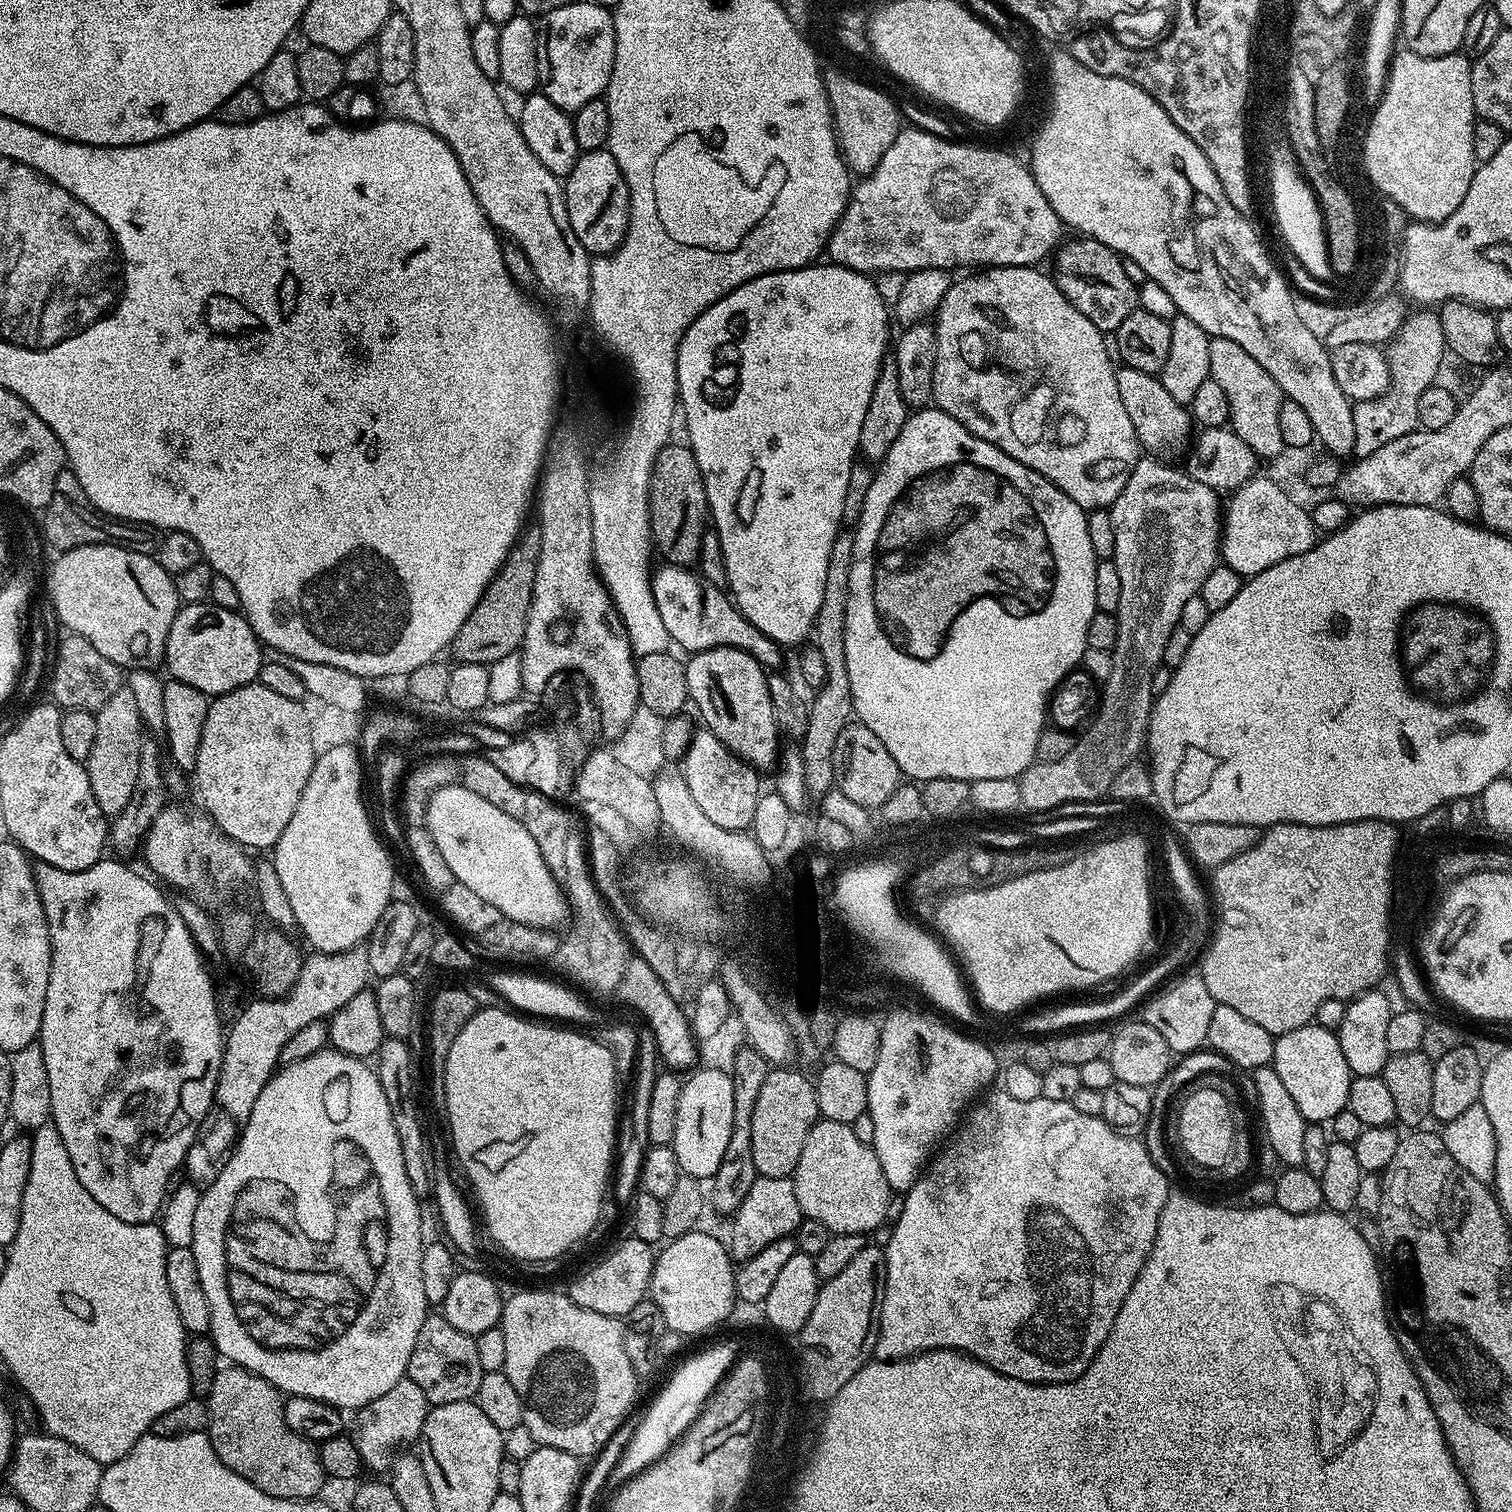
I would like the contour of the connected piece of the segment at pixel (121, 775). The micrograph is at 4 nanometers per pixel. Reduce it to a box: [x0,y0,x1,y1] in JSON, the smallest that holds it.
[86,686,146,818]

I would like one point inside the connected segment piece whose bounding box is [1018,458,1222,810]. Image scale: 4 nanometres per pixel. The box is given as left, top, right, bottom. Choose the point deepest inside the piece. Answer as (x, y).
(1167, 527)

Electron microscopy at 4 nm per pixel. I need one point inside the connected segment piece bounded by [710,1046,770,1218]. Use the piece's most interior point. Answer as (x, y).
(731, 1182)

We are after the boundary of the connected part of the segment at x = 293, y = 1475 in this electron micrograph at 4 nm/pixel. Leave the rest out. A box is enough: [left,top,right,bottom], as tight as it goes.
[206,1366,326,1500]

